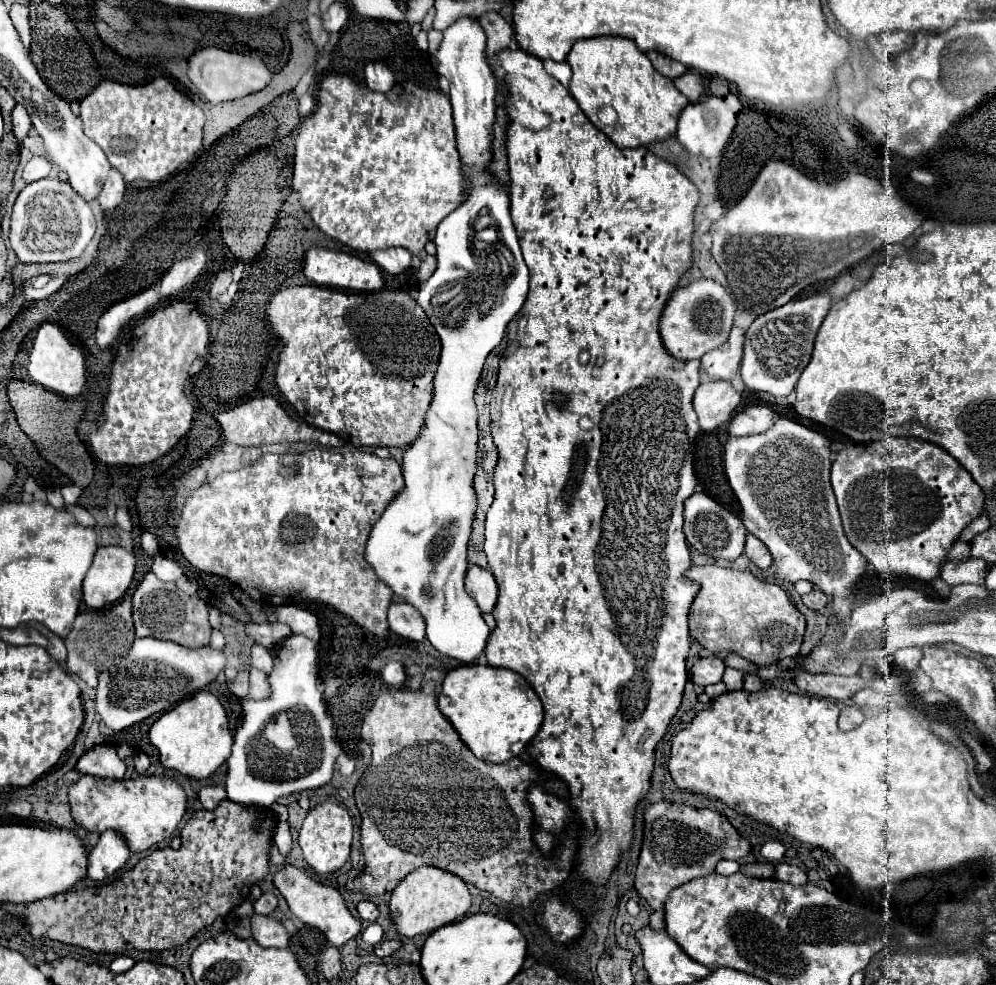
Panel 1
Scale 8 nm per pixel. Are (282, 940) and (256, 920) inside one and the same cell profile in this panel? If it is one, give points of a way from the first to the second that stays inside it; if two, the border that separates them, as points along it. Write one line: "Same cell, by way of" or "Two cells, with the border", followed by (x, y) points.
Same cell, by way of (263, 939)

